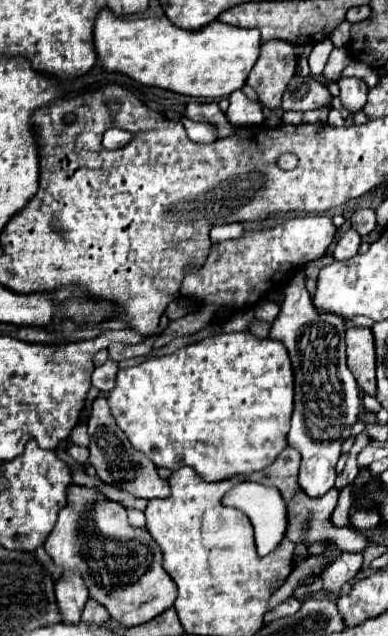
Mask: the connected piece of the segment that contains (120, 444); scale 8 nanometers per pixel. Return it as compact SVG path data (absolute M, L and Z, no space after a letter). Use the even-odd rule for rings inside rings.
M99 396L93 402L93 412L91 412L91 418L87 422L87 428L89 428L89 438L91 438L89 464L97 470L97 476L105 484L121 486L121 484L131 484L131 482L137 482L137 480L145 480L145 494L141 494L141 496L145 496L145 500L149 500L149 498L167 498L167 494L171 492L171 488L167 486L167 480L163 480L157 474L157 466L143 452L137 452L131 446L131 442L127 440L123 430L117 426L113 414L109 412L109 404L103 396ZM139 470L145 470L145 478L139 478L141 476Z

